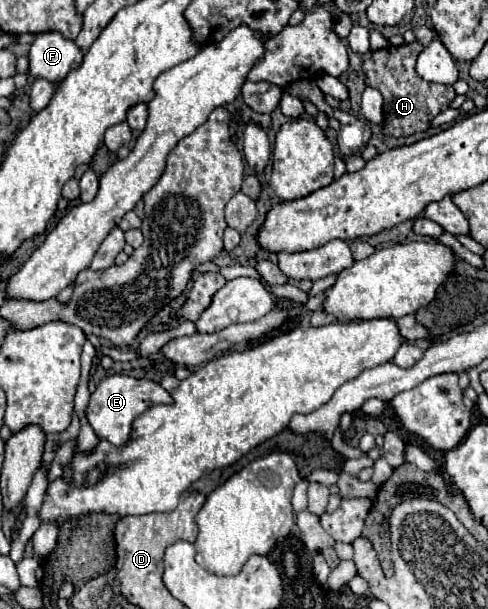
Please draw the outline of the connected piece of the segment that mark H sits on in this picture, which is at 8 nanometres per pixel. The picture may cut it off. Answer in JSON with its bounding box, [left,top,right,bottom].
[364,40,456,138]

